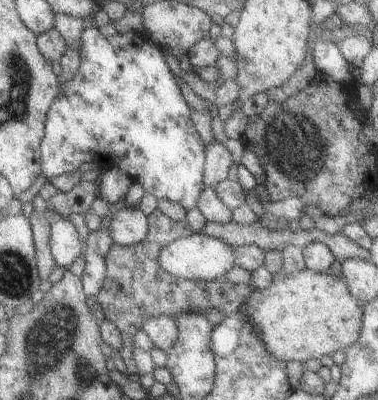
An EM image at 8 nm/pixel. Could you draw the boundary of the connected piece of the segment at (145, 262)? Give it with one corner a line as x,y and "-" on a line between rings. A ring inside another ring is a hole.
159,210
149,213
146,219
148,231
139,243
128,246
113,244
109,247
109,251
105,255
103,283
101,289
94,295
95,301
100,305
101,299
97,299
97,297
109,299
103,315
104,319
111,321
122,335
122,344
118,352
125,364
126,374
137,374
131,354
132,336
141,329
145,319
159,316
173,318
173,315
181,315
185,311
205,314
209,309
217,309
219,313
225,315
232,314
240,309
241,305
245,303
247,295
252,293
252,287
249,285
229,283
223,276
214,280
203,281
181,279
165,273
157,265
159,249
177,238
191,235
192,232
184,219
171,221
-
123,299
127,305
125,315
113,315
115,313
113,309
123,309

